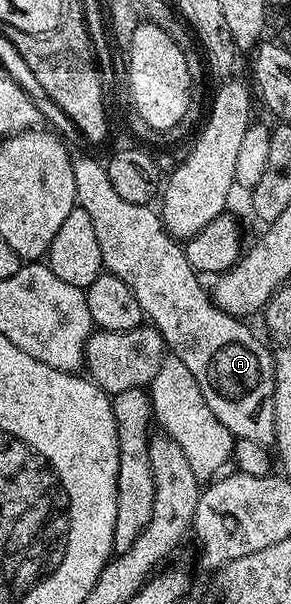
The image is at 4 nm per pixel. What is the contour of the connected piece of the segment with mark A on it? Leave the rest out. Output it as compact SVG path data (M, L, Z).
M87 156L84 160L76 159L74 161L75 169L73 170L73 182L75 183L75 199L78 207L85 210L85 214L89 214L90 220L93 222L93 230L97 234L97 246L101 246L101 258L103 259L103 267L108 273L117 278L121 278L121 282L125 282L125 286L129 286L129 290L133 290L133 294L137 294L137 302L141 302L141 310L144 317L149 321L150 327L155 328L161 334L164 345L169 349L170 355L174 359L185 362L185 367L189 370L189 374L193 374L193 378L197 378L197 386L201 386L201 394L205 398L205 402L209 406L209 410L213 410L213 414L217 416L218 422L228 428L235 438L240 440L248 440L249 442L261 442L262 444L271 446L275 443L275 423L273 422L273 390L275 389L275 358L270 347L266 348L249 329L246 328L244 321L238 316L230 316L225 314L225 310L221 310L215 305L215 301L211 299L208 289L203 289L200 273L196 272L193 266L189 266L189 258L185 258L183 253L183 244L176 240L174 236L167 233L158 211L154 212L154 207L145 204L134 204L133 202L125 202L125 198L121 198L121 194L117 194L117 190L113 190L113 182L109 182L109 174L106 167L102 163L98 164L93 157Z

